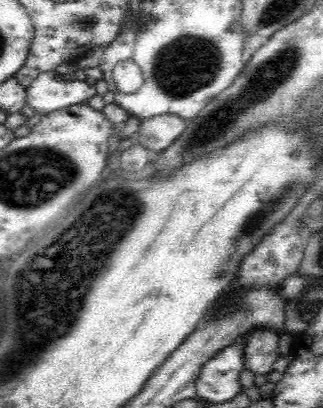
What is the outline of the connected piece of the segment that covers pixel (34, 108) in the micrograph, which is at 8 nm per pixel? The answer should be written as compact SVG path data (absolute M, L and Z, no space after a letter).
M50 70L39 74L26 87L26 110L46 116L67 106L87 104L96 91L97 85L81 75L75 80L62 81L61 75Z

